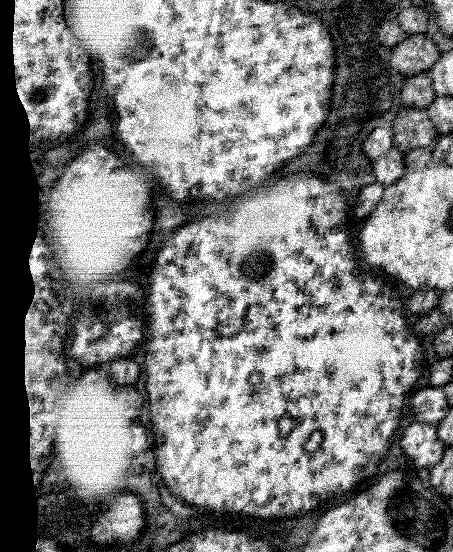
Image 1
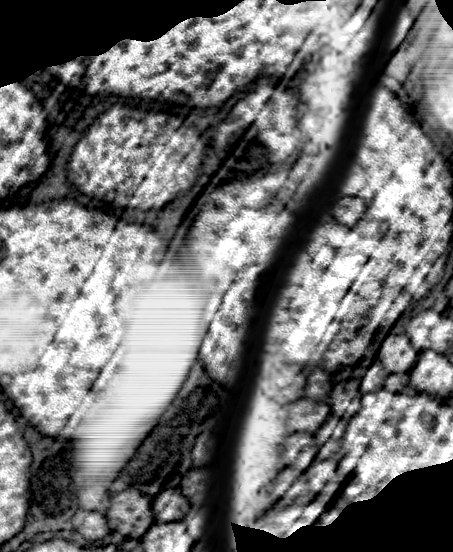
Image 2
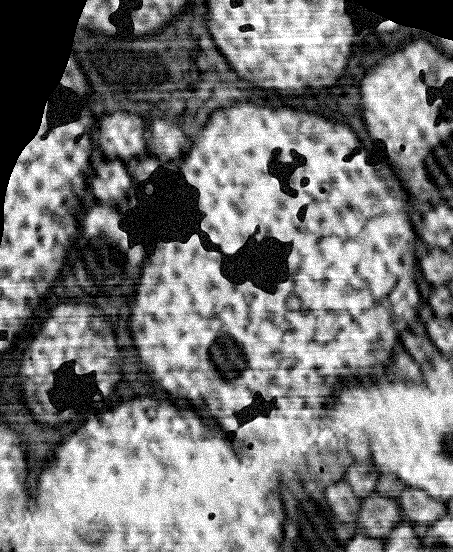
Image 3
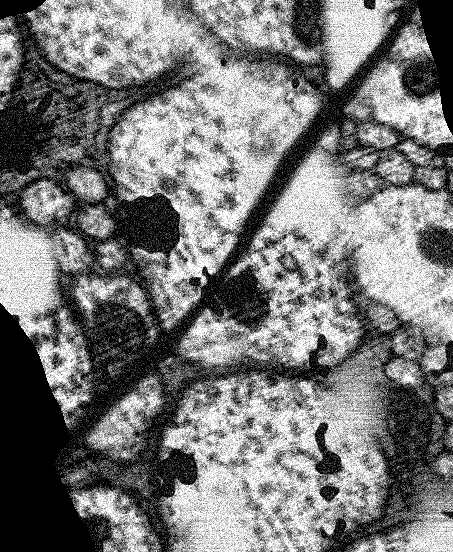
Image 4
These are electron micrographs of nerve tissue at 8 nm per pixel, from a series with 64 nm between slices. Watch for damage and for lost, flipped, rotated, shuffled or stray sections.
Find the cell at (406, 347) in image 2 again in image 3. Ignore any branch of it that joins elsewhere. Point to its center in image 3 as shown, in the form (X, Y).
(437, 266)

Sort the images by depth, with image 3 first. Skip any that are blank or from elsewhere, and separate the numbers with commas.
3, 4, 1, 2

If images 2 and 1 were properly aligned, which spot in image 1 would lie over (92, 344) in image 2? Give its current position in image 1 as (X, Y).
(250, 97)

